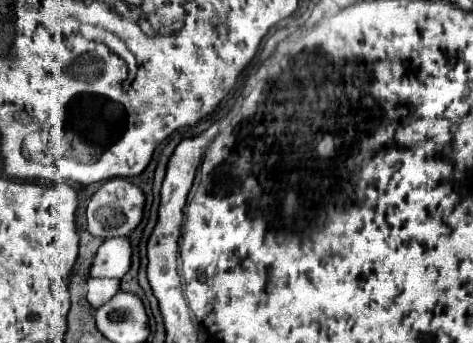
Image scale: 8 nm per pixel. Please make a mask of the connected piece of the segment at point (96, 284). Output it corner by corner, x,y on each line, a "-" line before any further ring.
88,279
88,293
86,299
92,307
100,307
102,301
108,301
120,289
120,281
112,279

